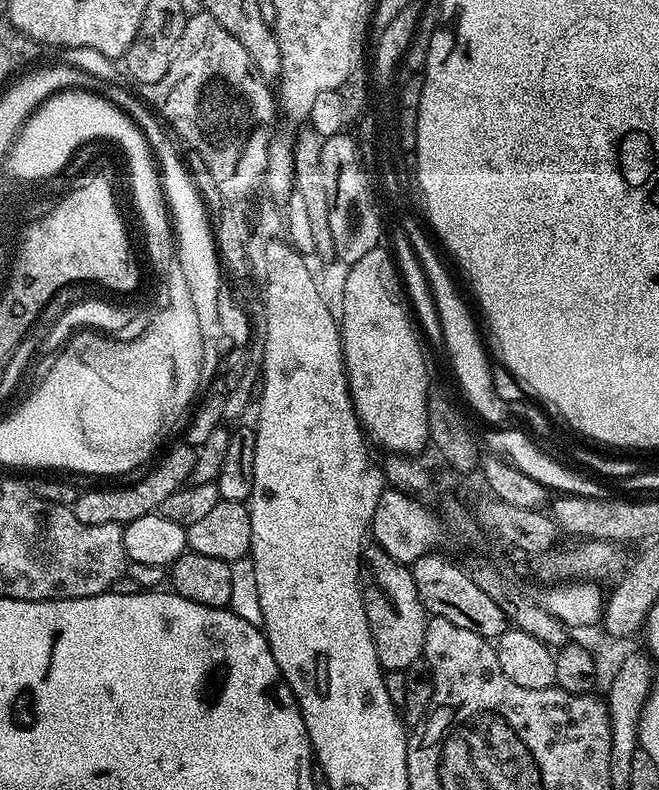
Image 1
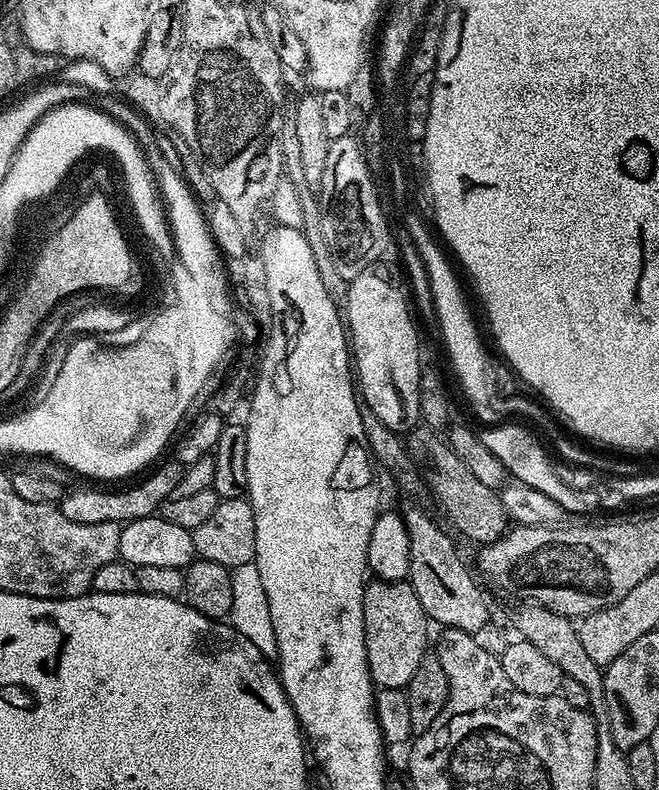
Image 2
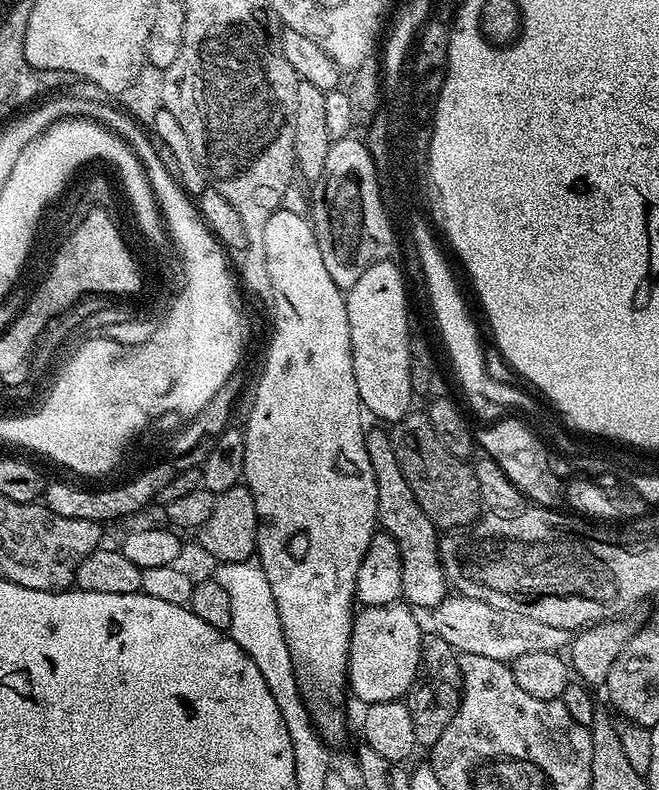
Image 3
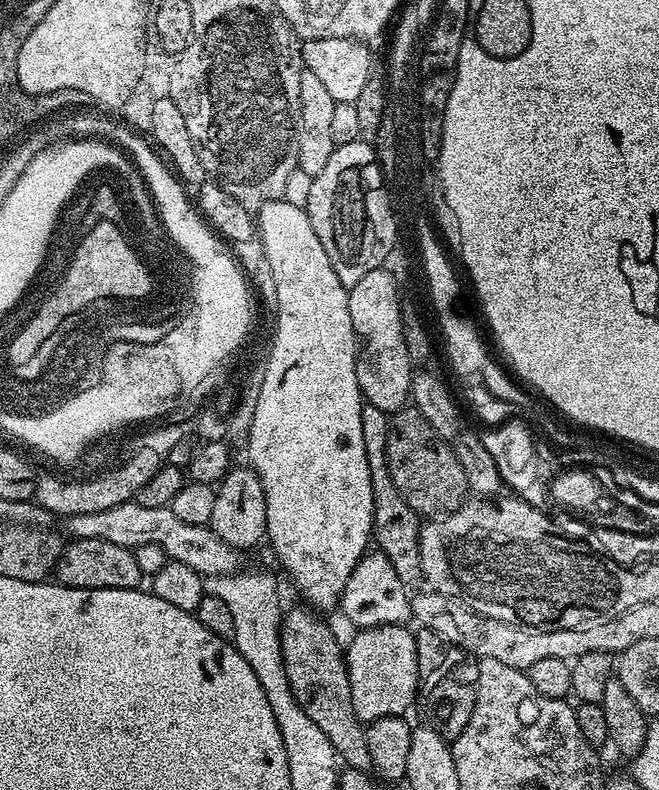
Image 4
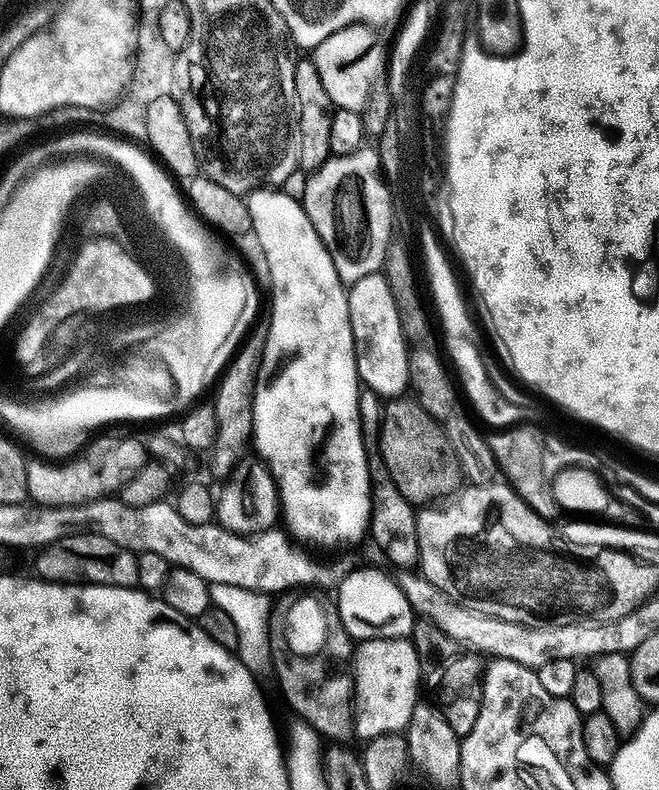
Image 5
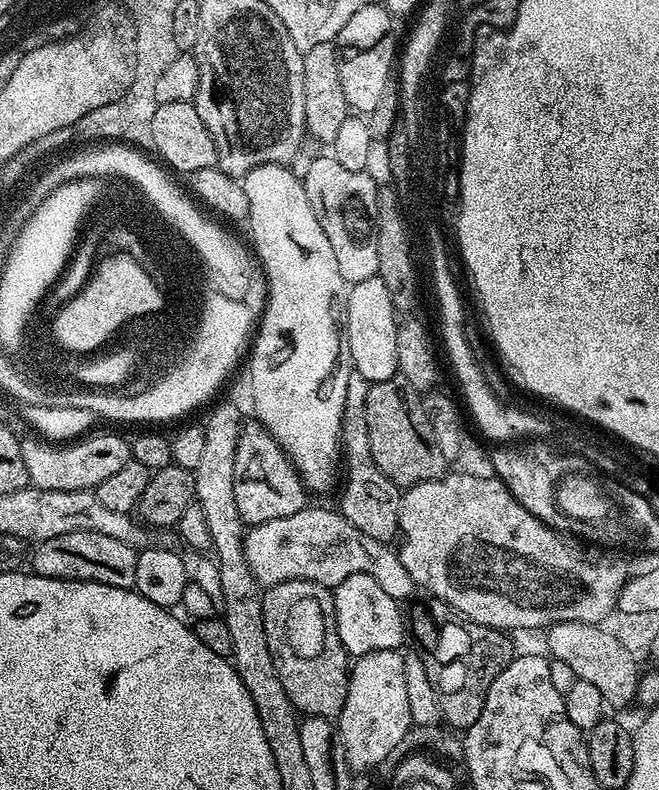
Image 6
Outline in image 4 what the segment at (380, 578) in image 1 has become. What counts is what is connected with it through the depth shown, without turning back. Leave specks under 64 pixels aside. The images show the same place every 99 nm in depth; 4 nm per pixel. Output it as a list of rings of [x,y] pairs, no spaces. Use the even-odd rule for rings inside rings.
[[[402,624],[362,628],[346,644],[350,698],[354,702],[354,714],[358,714],[365,725],[387,716],[403,717],[417,699],[422,667],[420,656],[416,653],[416,640],[410,629]]]

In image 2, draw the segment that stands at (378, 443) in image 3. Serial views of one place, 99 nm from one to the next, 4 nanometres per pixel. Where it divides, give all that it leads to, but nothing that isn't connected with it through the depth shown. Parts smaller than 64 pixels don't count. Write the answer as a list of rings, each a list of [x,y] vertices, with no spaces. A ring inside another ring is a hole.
[[[403,509],[402,515],[408,535],[407,579],[429,621],[437,620],[444,628],[480,634],[488,624],[488,600],[476,585],[477,577],[468,573],[463,558],[456,553],[455,542],[422,509]]]

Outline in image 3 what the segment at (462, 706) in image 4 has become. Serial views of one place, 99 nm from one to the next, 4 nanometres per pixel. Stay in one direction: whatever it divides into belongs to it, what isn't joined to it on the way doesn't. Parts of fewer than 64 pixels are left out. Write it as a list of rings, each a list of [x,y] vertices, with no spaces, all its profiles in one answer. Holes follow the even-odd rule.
[[[435,634],[425,635],[420,642],[420,663],[420,675],[413,684],[412,691],[408,693],[406,703],[414,720],[414,738],[417,745],[431,746],[438,742],[438,738],[442,738],[442,732],[446,730],[446,726],[450,726],[454,714],[458,714],[458,706],[464,693],[464,683],[460,677],[458,653],[450,646],[450,642],[446,642],[446,638]]]

